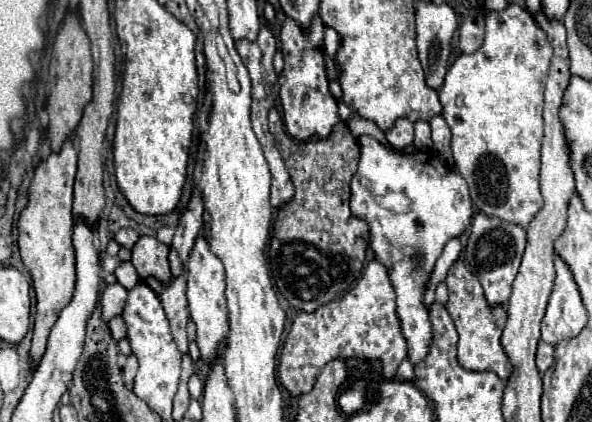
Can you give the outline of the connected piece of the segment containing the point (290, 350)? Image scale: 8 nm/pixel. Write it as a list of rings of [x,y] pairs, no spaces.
[[[371,260],[359,282],[347,294],[319,306],[315,312],[299,312],[291,324],[291,330],[285,338],[279,364],[277,364],[277,382],[291,394],[299,398],[311,392],[317,376],[335,358],[365,358],[381,360],[387,378],[391,380],[407,356],[407,344],[395,316],[395,292],[389,280],[387,268],[377,260]]]

